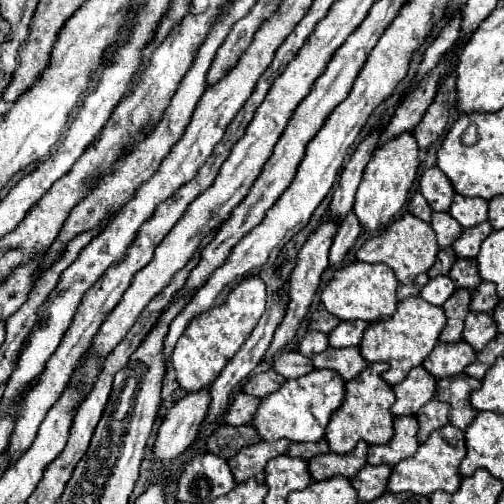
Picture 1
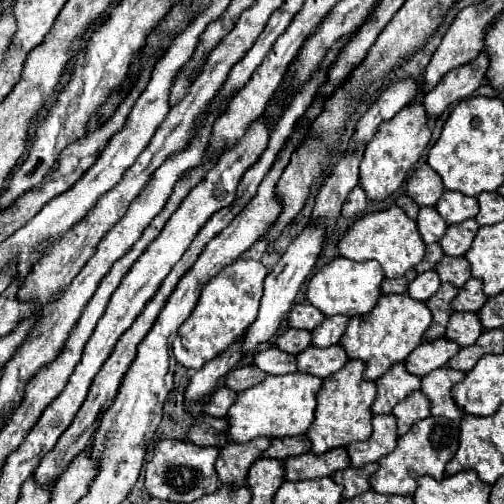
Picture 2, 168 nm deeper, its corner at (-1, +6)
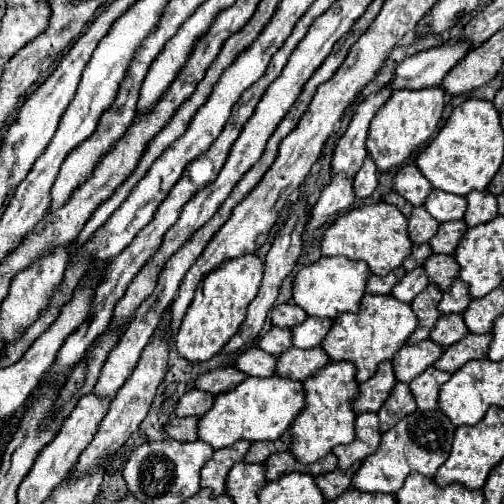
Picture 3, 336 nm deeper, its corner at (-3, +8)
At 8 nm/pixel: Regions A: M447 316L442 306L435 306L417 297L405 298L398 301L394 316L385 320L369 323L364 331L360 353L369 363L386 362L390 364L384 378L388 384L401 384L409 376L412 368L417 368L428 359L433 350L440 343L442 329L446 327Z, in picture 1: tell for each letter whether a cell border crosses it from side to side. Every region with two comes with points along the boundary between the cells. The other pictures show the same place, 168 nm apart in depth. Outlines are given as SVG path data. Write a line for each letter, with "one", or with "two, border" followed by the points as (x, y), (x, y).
A: one

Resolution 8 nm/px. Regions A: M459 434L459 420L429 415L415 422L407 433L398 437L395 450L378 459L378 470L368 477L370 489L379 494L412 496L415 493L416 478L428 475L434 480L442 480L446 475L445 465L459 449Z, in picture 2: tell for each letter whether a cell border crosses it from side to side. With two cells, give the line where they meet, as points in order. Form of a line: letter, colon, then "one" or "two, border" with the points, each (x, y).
A: one

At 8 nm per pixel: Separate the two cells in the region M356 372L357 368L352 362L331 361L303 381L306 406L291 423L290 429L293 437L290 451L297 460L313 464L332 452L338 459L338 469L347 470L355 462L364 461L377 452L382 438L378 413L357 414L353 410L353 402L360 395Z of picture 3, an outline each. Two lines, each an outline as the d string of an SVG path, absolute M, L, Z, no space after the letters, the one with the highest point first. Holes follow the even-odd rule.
M331 361L303 381L306 406L291 423L290 429L293 437L290 451L297 460L305 464L313 464L332 452L336 446L351 444L356 437L354 424L357 413L353 410L353 402L360 395L360 387L355 378L356 372L357 368L352 362Z
M378 413L357 414L354 428L356 428L356 437L351 444L340 444L333 448L332 454L338 459L337 467L340 470L347 470L355 462L364 461L377 452L380 446L382 432Z

